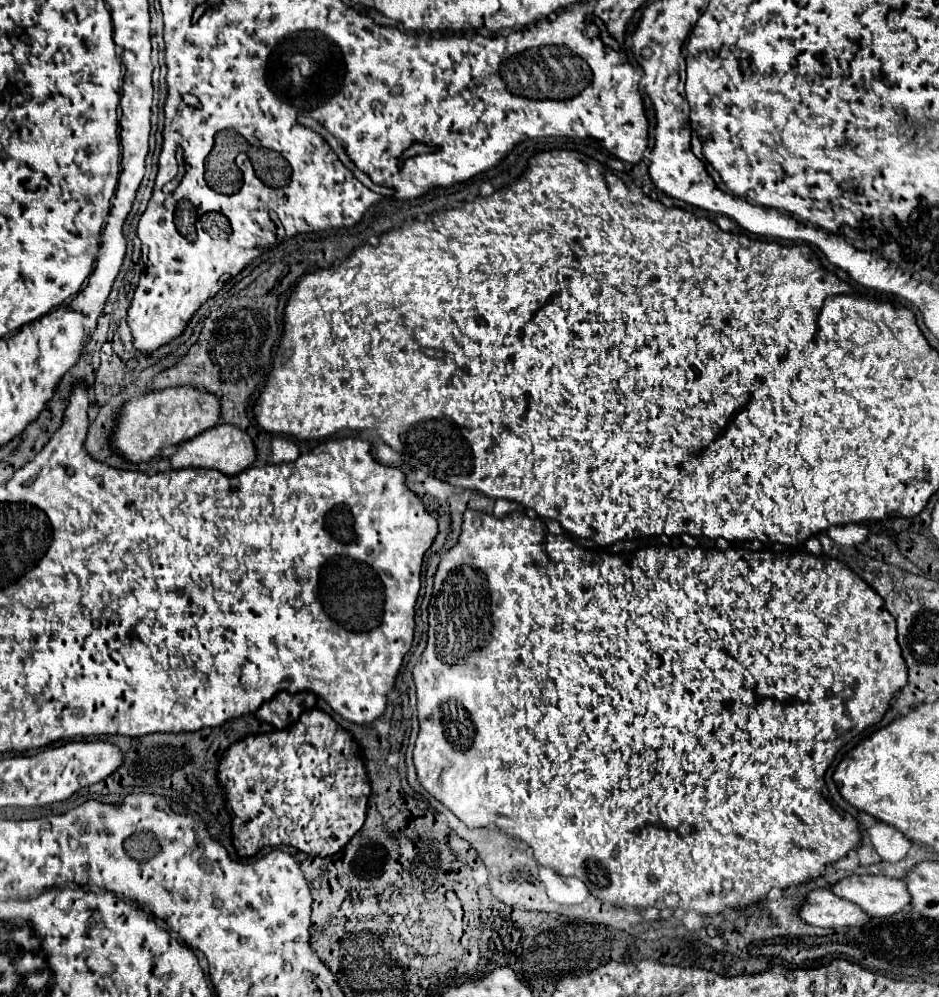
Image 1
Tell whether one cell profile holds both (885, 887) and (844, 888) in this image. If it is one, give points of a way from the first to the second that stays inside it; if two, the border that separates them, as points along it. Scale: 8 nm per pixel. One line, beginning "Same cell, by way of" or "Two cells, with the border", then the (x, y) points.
Same cell, by way of (865, 891)

